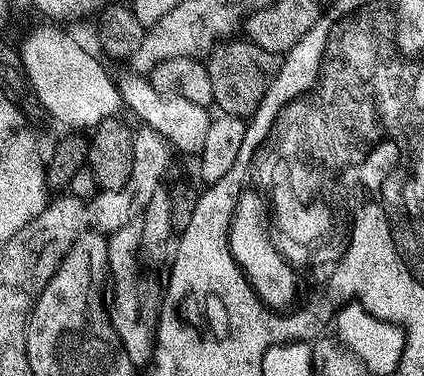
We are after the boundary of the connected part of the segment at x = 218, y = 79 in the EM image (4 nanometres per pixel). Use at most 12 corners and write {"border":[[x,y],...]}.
{"border":[[240,38],[205,60],[213,104],[248,119],[278,70]]}

